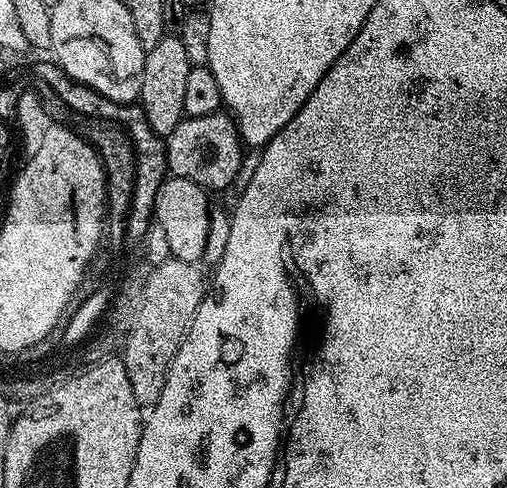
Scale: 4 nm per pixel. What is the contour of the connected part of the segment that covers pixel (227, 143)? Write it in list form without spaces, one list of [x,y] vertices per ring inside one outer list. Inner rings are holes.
[[[227,112],[196,118],[184,117],[177,128],[166,135],[165,141],[168,171],[176,178],[193,180],[208,192],[225,189],[243,166],[245,146],[235,128],[232,115]]]

